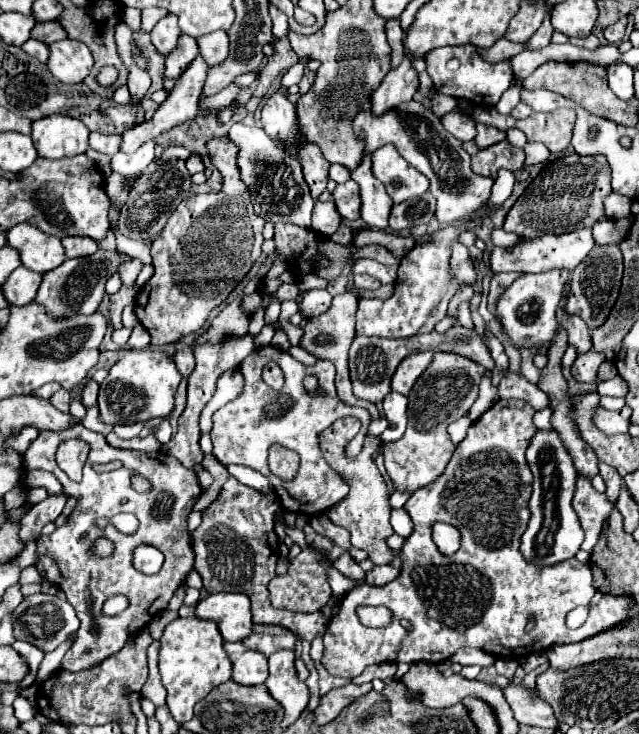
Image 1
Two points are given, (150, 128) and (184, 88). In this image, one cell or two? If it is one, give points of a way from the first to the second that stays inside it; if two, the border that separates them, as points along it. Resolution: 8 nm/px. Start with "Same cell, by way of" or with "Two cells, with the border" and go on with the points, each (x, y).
Same cell, by way of (167, 113)

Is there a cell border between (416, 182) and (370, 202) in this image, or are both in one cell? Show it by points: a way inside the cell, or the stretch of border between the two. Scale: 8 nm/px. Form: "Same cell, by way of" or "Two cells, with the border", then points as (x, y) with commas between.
Two cells, with the border (371, 151), (373, 175), (377, 177), (377, 179), (381, 181), (381, 183), (385, 186), (386, 192), (388, 193), (390, 200), (393, 200), (394, 204)

